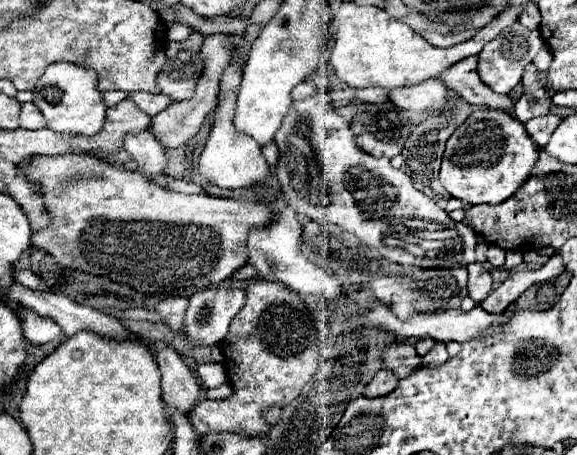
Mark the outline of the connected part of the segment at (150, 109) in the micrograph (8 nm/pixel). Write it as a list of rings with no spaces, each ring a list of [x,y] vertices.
[[[129,92],[129,100],[139,104],[139,108],[149,116],[163,112],[173,102],[171,98],[167,98],[163,94],[151,94],[151,92]]]

